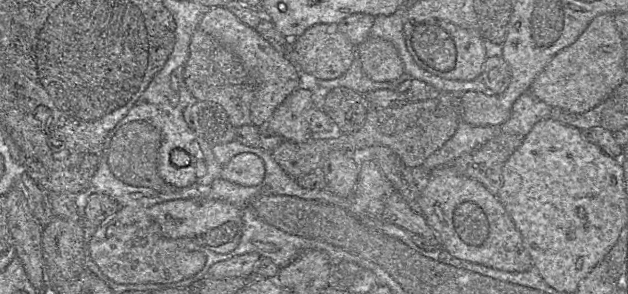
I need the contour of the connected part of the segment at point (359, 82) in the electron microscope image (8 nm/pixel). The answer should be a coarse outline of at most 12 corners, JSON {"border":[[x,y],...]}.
{"border":[[355,58],[341,77],[317,79],[319,87],[332,90],[349,88],[366,95],[379,89],[398,87],[402,79],[375,82]]}

